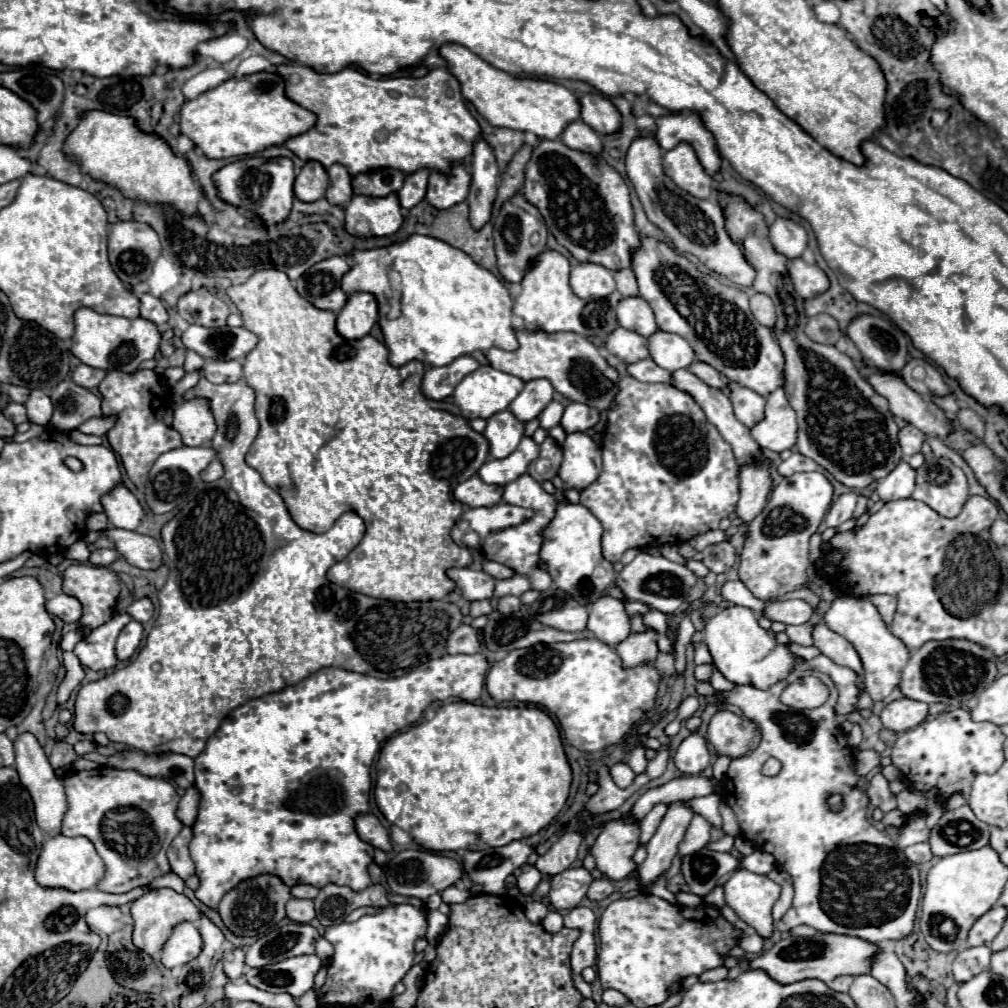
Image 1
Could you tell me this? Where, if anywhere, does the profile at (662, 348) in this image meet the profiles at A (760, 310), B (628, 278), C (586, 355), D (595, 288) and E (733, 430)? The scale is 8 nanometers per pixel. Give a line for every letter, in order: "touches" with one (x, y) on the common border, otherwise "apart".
A: apart
B: apart
C: apart
D: apart
E: touches (679, 368)

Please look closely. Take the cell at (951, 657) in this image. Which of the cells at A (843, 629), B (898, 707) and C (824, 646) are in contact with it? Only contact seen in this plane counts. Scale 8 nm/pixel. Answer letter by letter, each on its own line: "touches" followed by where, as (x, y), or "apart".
A: touches (904, 668)
B: touches (918, 700)
C: apart

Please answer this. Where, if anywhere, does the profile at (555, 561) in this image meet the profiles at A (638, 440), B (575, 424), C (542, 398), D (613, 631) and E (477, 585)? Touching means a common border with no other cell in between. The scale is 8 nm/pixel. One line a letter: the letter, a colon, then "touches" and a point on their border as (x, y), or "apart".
A: touches (602, 531)
B: apart
C: apart
D: touches (596, 599)
E: apart

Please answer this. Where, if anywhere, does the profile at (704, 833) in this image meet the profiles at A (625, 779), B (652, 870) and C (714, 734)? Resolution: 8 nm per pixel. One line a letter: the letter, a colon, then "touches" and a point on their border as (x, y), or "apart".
A: apart
B: touches (685, 832)
C: apart

